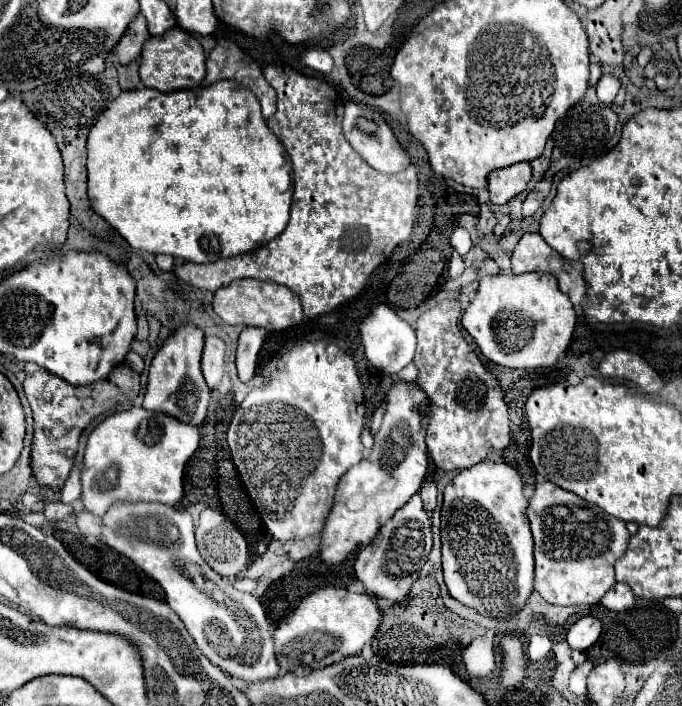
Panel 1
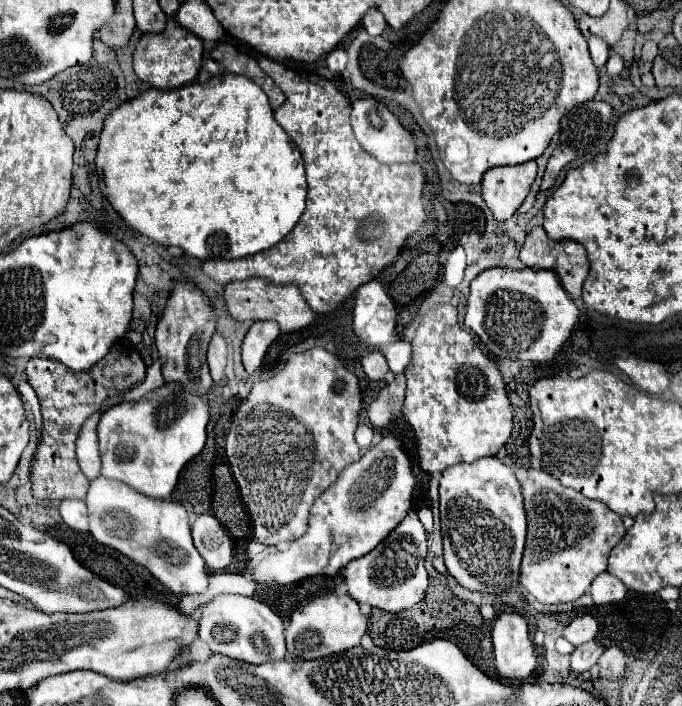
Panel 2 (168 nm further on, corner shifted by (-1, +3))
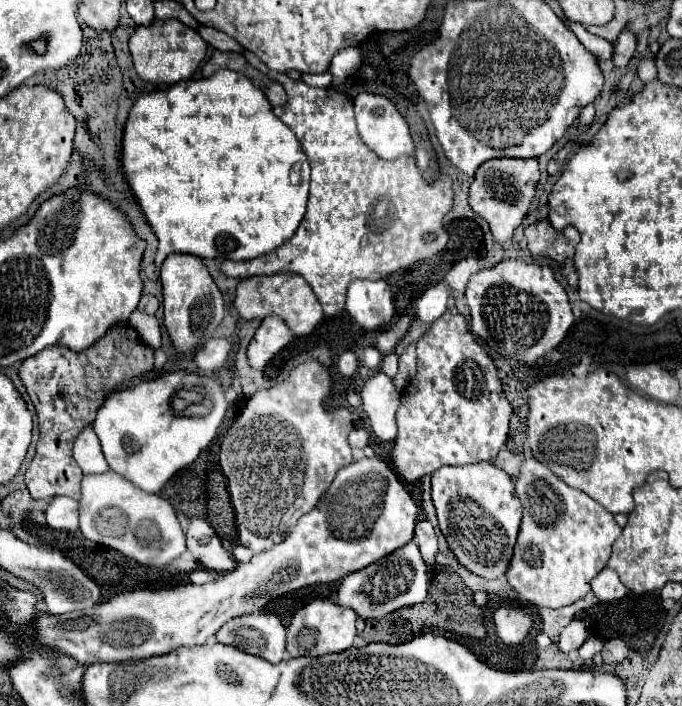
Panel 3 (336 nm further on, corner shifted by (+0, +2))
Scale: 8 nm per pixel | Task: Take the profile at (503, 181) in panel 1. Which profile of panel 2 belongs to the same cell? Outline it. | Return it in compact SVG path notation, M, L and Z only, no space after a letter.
M536 162L496 166L482 178L482 198L498 222L506 222L522 206L536 180Z

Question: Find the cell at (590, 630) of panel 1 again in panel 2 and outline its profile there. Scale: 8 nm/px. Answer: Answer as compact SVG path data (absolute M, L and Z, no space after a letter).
M580 616L576 620L572 620L566 628L564 628L564 638L568 642L572 642L574 646L580 646L588 640L594 640L598 632L598 624L592 616Z

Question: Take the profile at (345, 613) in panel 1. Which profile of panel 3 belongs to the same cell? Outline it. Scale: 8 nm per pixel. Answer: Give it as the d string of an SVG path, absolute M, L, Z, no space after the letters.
M316 598L293 615L287 633L287 653L291 657L303 657L303 655L327 655L345 651L353 647L353 641L357 637L355 621L357 613L353 609L341 607L329 598Z

